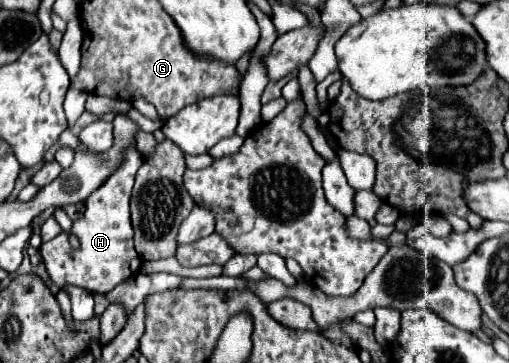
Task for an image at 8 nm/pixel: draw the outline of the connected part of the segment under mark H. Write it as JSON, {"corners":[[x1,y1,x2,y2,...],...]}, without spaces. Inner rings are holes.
{"corners":[[136,145,128,147,124,151,122,165,116,169,116,173,106,179,106,183,96,189,86,199,86,211,84,215,74,221,74,227,70,233,74,233,80,239,80,249,74,251,68,243,68,233,62,231,58,237,42,243,40,251,44,257,46,271,50,273,52,281,58,287,64,285,78,285,88,291,108,293,128,277,136,275,140,271,142,259,138,259,138,253,134,249,132,241,132,223,130,223,130,193,134,185,134,175,142,165,142,155,138,153]]}

